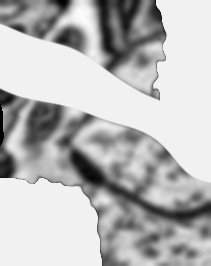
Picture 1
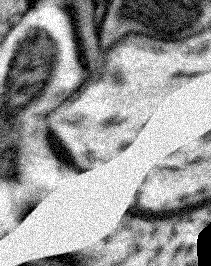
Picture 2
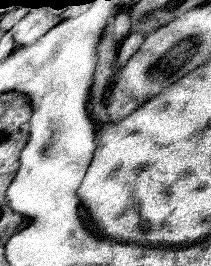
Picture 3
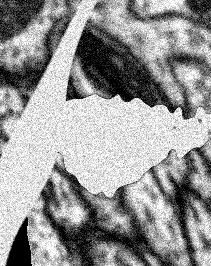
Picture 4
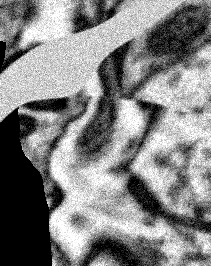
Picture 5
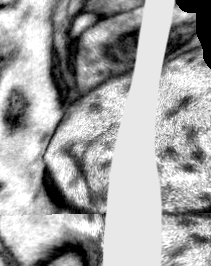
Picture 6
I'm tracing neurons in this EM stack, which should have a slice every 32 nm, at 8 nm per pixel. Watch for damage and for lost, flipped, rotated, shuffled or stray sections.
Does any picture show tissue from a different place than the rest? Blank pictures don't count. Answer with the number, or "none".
4

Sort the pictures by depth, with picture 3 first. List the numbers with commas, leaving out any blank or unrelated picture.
3, 6, 5, 1, 2

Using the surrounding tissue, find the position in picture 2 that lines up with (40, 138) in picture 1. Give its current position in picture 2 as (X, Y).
(17, 106)

